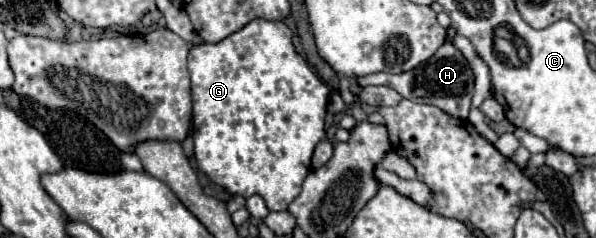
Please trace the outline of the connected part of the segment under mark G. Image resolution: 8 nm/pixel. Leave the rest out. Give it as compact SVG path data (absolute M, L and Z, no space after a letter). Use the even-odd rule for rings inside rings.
M251 20L251 24L245 24L239 32L233 32L231 36L223 38L219 44L199 44L193 46L189 52L189 72L191 72L191 98L193 98L193 140L195 140L195 162L197 168L211 178L215 184L223 186L231 194L239 194L243 198L249 198L253 194L259 194L267 208L271 212L287 210L287 206L299 196L301 184L305 176L311 170L311 154L319 142L327 140L325 130L325 112L327 112L327 100L329 100L329 86L311 70L307 60L295 52L295 46L291 42L291 28L281 20Z

